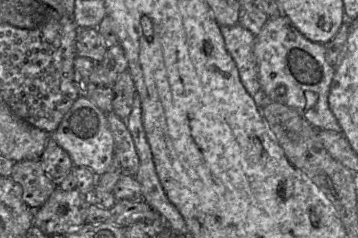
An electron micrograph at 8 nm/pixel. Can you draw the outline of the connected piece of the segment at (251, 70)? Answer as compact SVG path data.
M240 24L234 26L220 26L225 47L233 58L240 76L240 80L261 110L267 103L257 72L257 63L254 56L255 36Z

